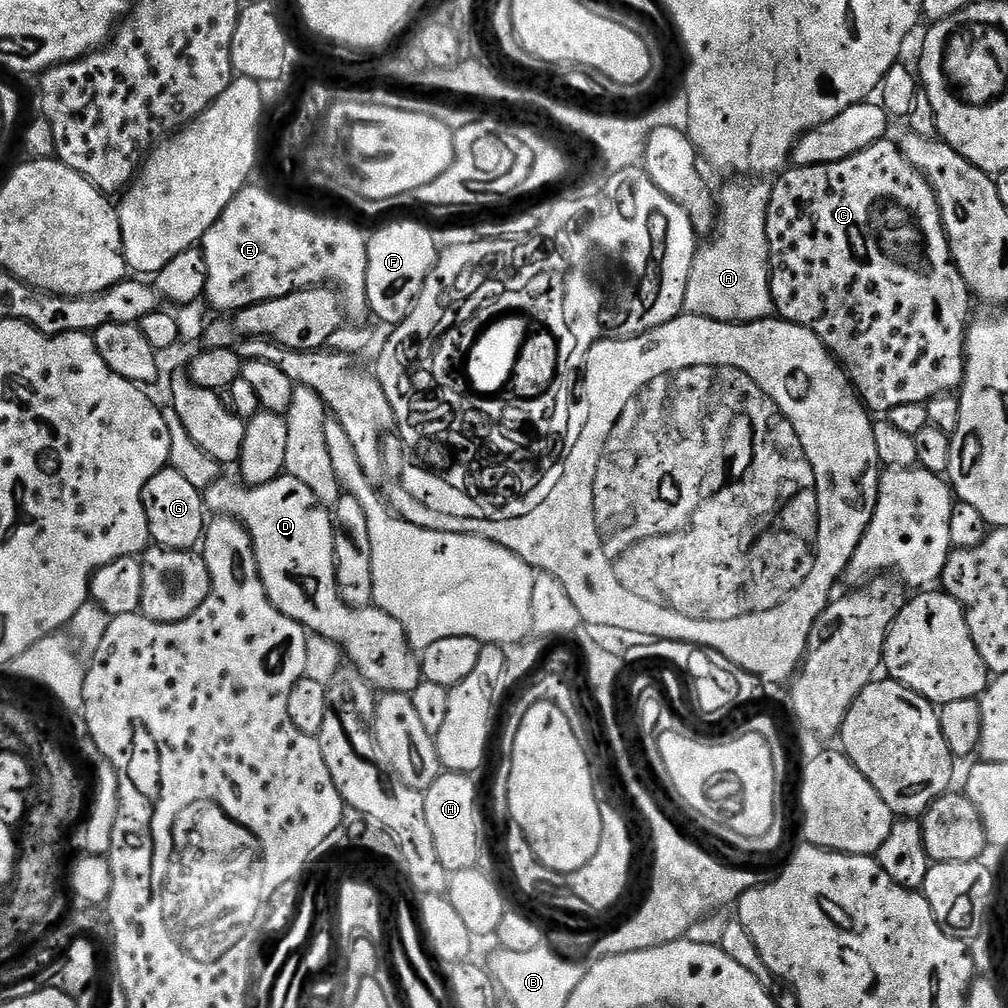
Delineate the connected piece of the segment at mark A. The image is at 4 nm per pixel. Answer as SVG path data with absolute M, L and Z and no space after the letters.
M764 178L733 180L736 181L726 185L721 192L719 189L718 215L714 231L707 242L697 247L694 266L690 270L690 282L686 282L684 312L694 316L705 316L711 320L725 320L728 324L749 324L755 320L769 319L774 312L768 235L766 234L772 184Z

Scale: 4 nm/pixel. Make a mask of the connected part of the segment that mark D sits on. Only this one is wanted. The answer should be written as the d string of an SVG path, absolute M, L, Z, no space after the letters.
M287 474L257 488L235 483L224 488L225 509L252 536L258 574L269 602L311 635L330 638L330 642L341 645L351 667L357 668L373 689L381 693L412 693L422 679L420 661L398 618L390 618L390 614L375 606L352 608L340 597L334 562L334 516L316 499L314 490Z

